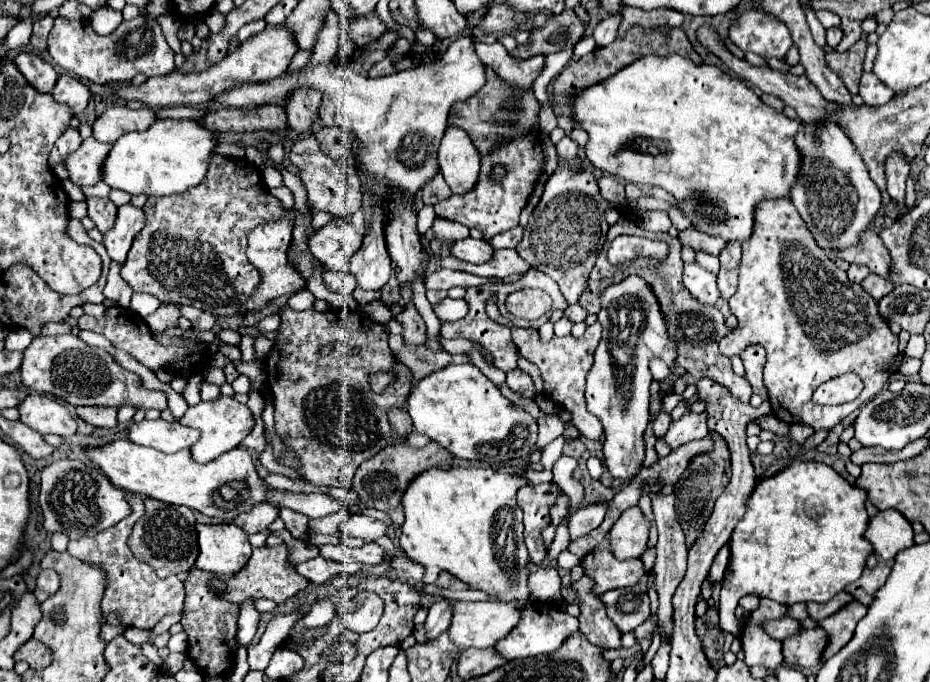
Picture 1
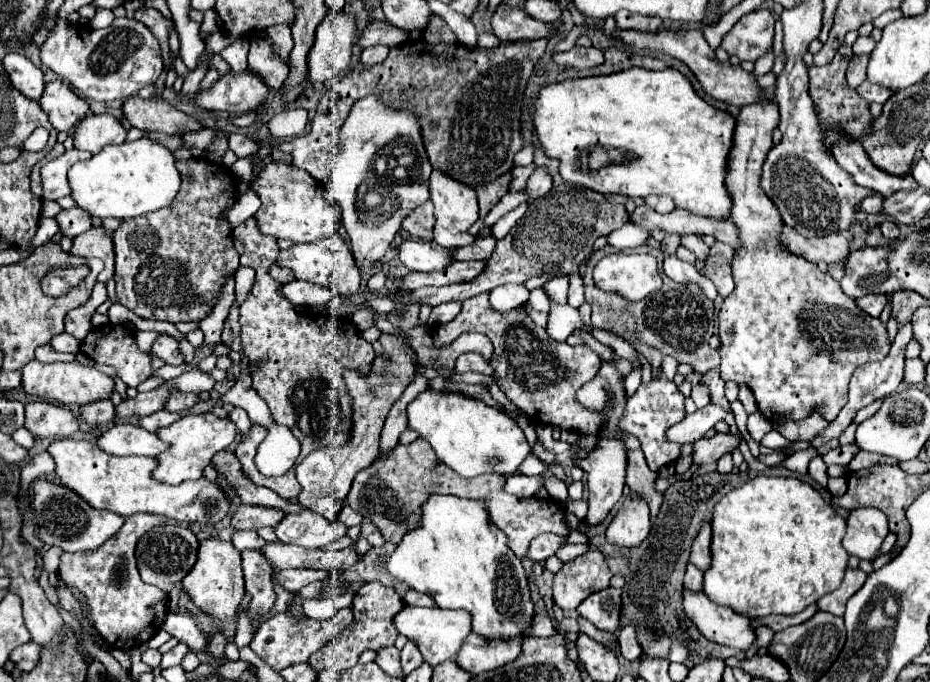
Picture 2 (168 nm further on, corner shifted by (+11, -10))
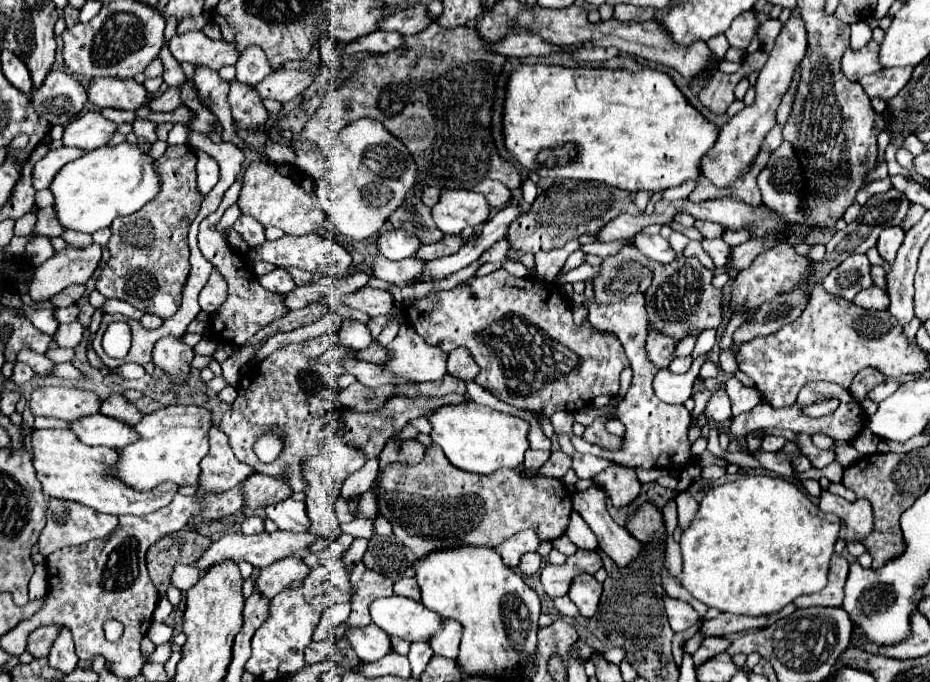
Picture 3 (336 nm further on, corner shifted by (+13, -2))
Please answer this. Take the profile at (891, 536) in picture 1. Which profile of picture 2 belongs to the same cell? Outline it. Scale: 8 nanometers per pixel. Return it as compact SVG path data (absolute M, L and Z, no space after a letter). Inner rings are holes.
M855 508L847 516L843 548L861 560L873 560L883 538L889 534L887 516L875 508Z

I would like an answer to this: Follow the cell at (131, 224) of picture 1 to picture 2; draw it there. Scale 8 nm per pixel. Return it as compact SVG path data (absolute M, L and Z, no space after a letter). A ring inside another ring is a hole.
M101 226L91 228L91 230L73 238L73 246L71 246L73 256L83 256L83 258L93 258L95 256L95 258L101 258L105 262L103 272L97 276L99 282L107 282L109 278L113 278L115 254L113 254L111 238L113 238L113 234L105 232Z

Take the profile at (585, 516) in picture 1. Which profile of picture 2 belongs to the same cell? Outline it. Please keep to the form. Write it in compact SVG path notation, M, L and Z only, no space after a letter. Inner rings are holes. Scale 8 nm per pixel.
M541 534L537 538L531 540L529 550L525 554L525 558L533 560L533 562L543 562L549 556L553 556L559 548L559 544L563 544L563 536L555 536L555 534Z

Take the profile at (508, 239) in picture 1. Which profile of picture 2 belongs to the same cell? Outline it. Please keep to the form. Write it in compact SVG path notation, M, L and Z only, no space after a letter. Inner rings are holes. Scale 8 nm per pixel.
M485 236L485 238L475 238L471 246L463 246L453 250L451 258L453 260L487 260L491 256L491 250L495 248L495 238Z

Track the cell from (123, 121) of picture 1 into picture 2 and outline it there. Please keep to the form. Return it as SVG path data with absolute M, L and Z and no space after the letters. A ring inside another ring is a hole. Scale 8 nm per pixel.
M91 114L77 124L73 134L73 146L91 154L101 152L107 144L123 144L127 130L111 114Z

